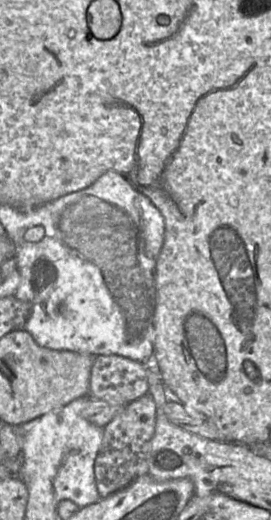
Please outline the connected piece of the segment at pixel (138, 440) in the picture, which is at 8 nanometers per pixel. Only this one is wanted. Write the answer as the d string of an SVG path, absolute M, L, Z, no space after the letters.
M146 394L123 406L122 410L103 427L103 440L94 462L94 474L101 499L126 488L141 475L147 474L148 443L155 433L157 406Z

